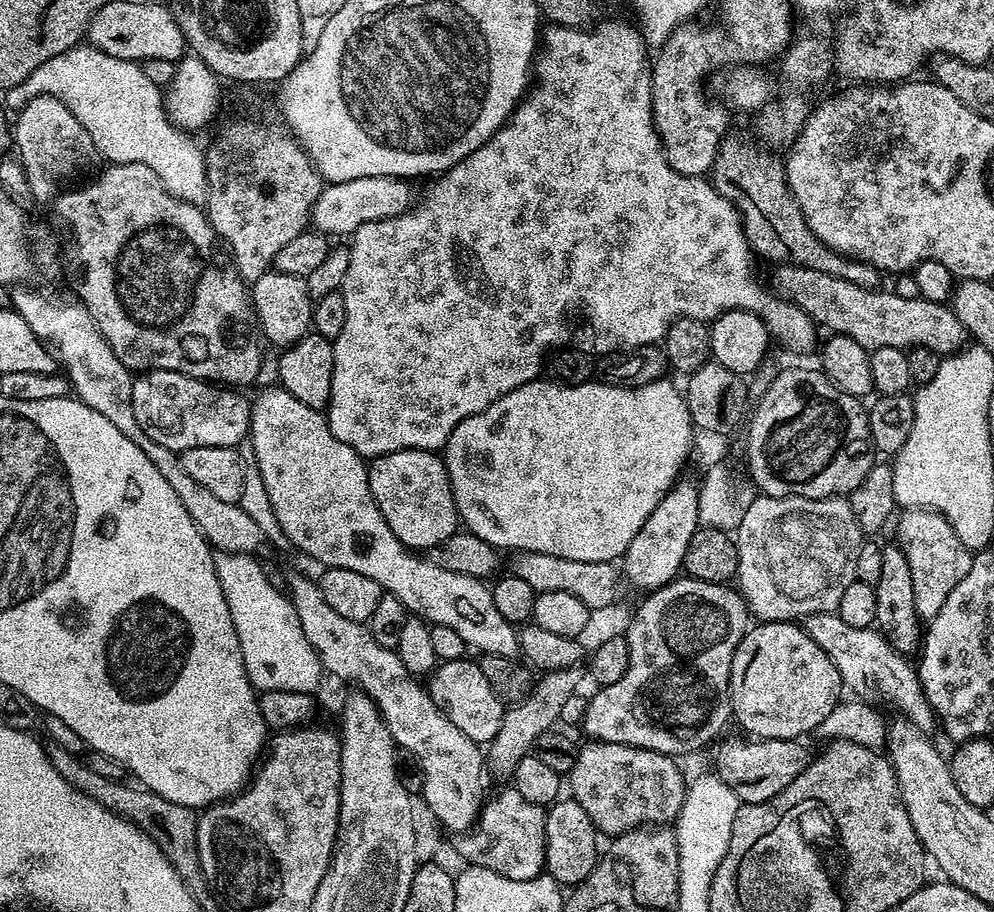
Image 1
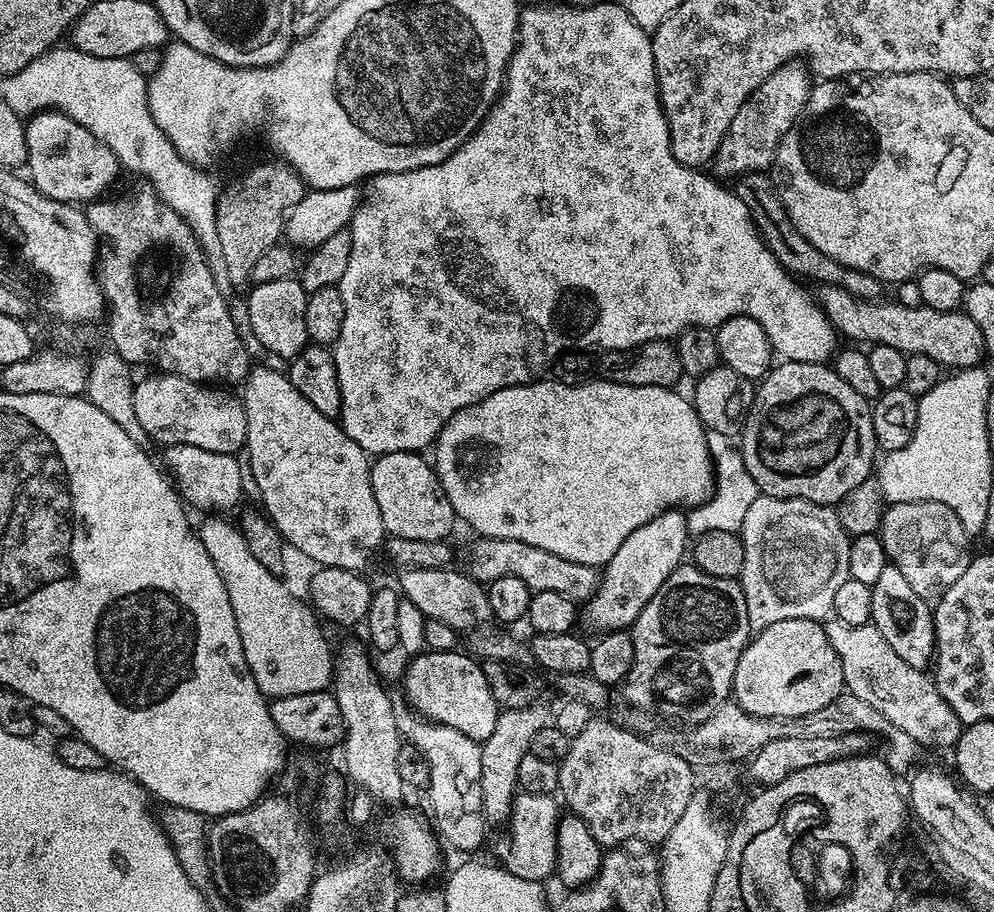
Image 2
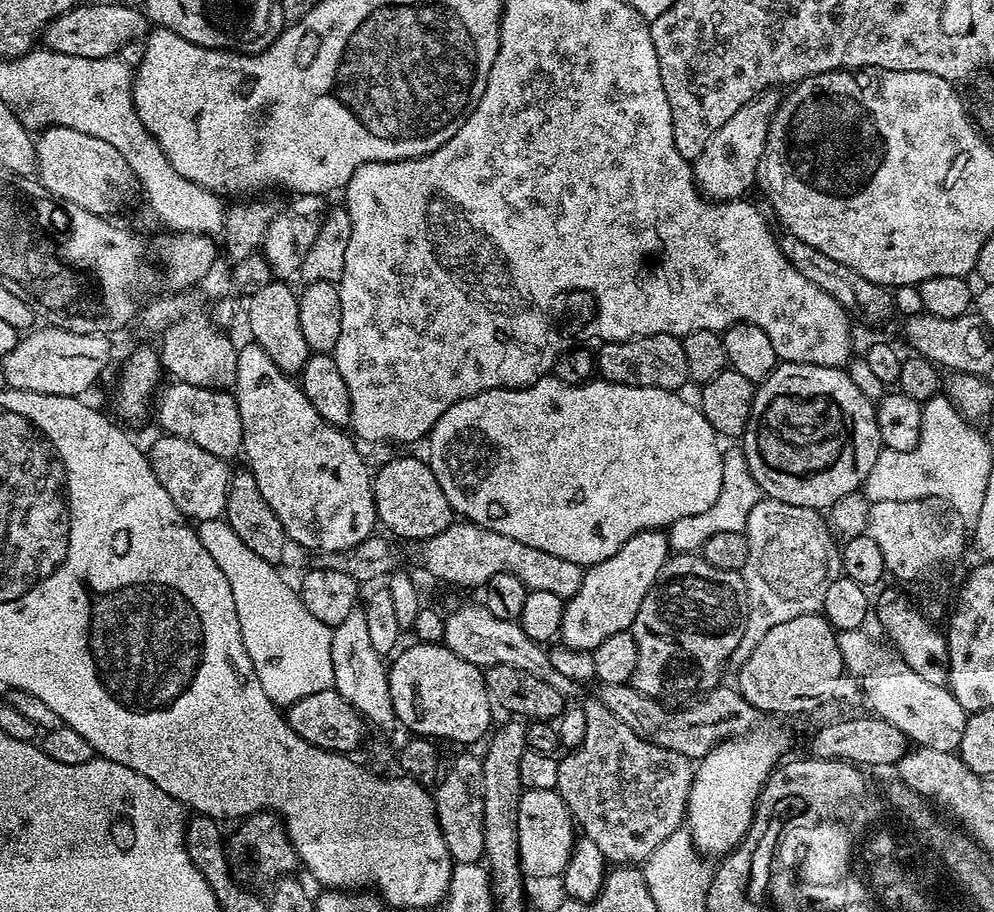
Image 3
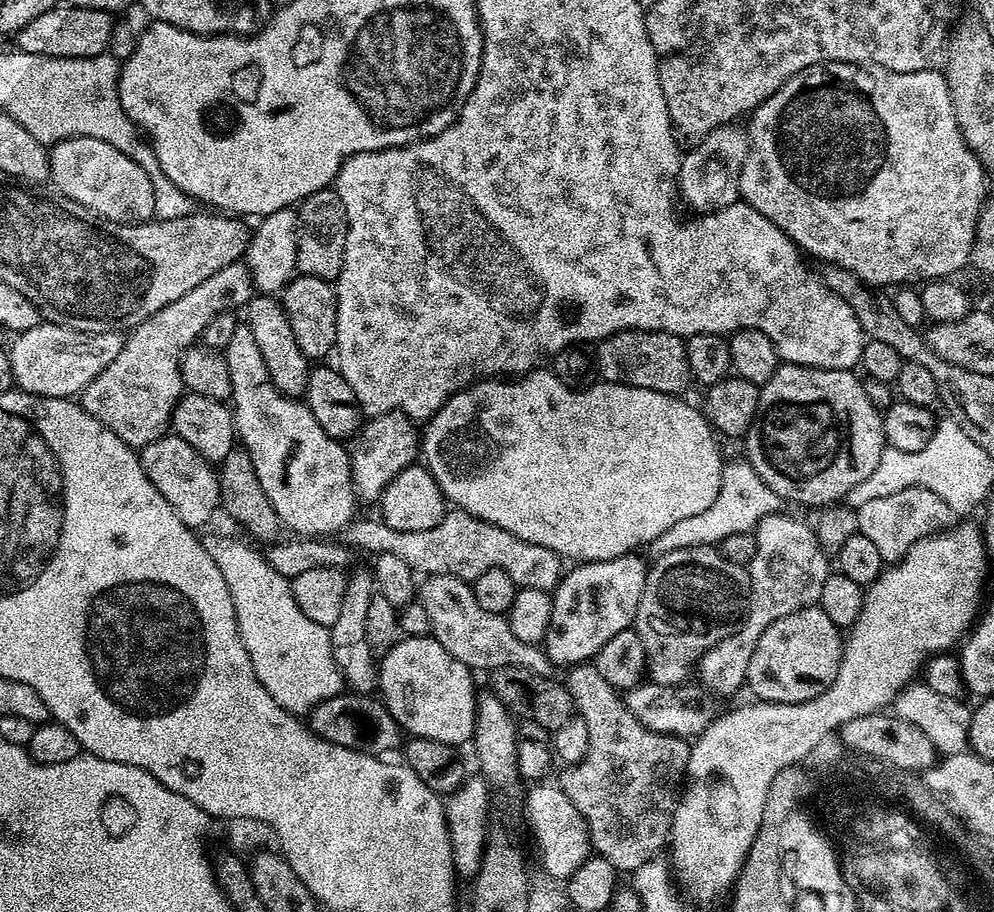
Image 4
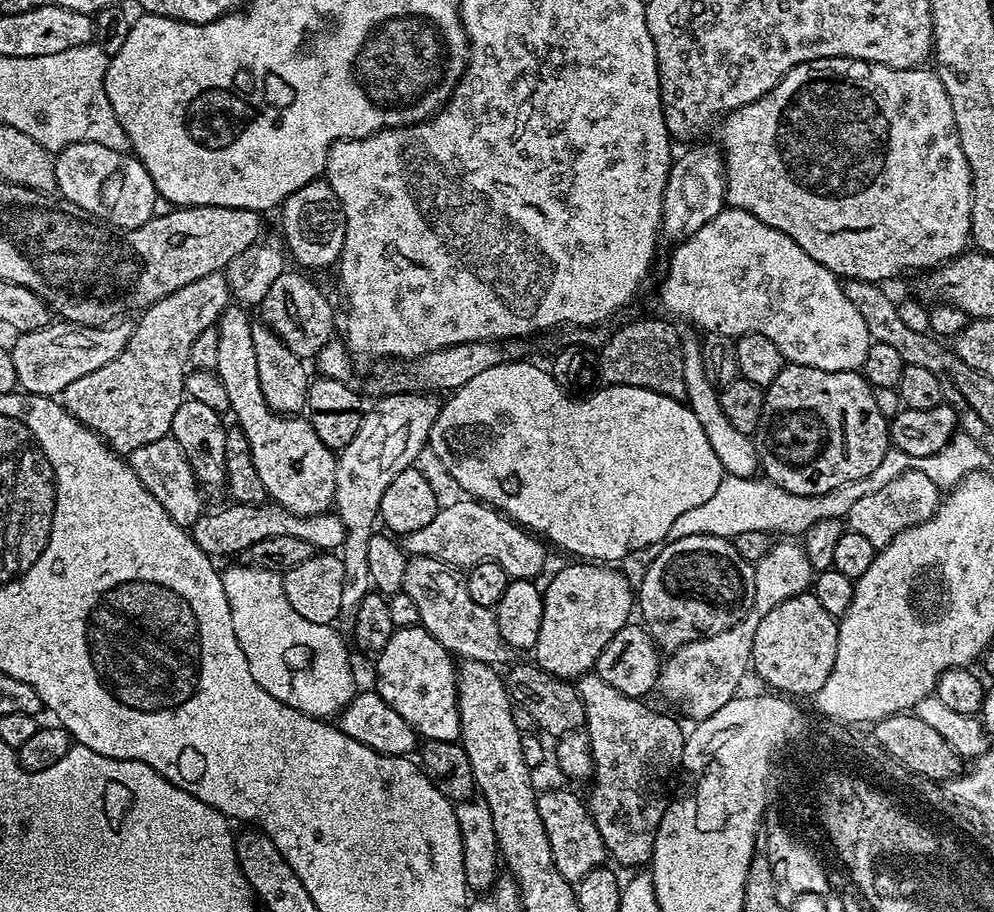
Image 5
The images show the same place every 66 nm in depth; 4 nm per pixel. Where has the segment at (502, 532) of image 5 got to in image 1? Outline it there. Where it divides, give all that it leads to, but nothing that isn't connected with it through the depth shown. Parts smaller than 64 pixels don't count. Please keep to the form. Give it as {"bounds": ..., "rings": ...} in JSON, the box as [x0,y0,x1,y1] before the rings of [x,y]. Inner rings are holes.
{"bounds":[511,552,622,610],"rings":[[[516,552],[513,555],[511,575],[523,578],[537,594],[562,590],[574,594],[590,610],[608,608],[620,596],[622,572],[612,562],[574,562],[574,558],[557,558],[554,554]]]}

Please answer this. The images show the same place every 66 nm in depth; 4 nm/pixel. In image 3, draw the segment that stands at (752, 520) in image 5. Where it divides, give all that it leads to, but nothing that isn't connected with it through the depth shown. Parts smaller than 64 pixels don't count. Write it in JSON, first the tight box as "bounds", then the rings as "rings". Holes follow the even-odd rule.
{"bounds":[666,447,762,554],"rings":[[[725,447],[722,455],[722,490],[718,490],[718,502],[710,506],[710,510],[702,510],[702,514],[690,514],[690,518],[678,518],[678,522],[669,524],[666,529],[668,546],[676,554],[696,554],[704,547],[704,540],[710,534],[722,534],[726,530],[744,532],[746,522],[750,518],[750,510],[762,499],[758,482],[754,482],[754,474],[750,474],[748,463],[744,457],[743,447]]]}

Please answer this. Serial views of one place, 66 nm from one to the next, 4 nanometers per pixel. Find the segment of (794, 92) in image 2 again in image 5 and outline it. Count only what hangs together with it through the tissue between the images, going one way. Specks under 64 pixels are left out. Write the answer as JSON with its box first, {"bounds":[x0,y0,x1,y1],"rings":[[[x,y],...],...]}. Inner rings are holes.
{"bounds":[660,143,728,242],"rings":[[[697,143],[695,146],[697,148],[692,148],[689,152],[684,152],[675,157],[672,162],[672,169],[668,172],[668,181],[666,182],[666,190],[664,191],[664,197],[662,198],[662,218],[660,219],[660,232],[662,233],[663,239],[664,236],[668,240],[672,240],[671,242],[679,242],[682,240],[688,240],[692,237],[695,232],[698,230],[702,230],[702,226],[706,226],[706,222],[710,222],[715,218],[715,216],[719,213],[724,211],[726,207],[726,193],[728,191],[728,187],[726,186],[726,178],[724,177],[724,154],[723,151],[719,147],[716,148],[712,144],[700,144]]]}

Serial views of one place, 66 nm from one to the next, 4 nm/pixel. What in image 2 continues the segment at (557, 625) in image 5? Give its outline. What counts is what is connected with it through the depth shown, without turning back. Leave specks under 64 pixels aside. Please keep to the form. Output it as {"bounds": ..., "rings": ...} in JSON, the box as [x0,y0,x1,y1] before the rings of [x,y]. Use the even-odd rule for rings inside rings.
{"bounds":[583,510,689,633],"rings":[[[680,510],[663,512],[646,522],[646,526],[638,526],[638,530],[634,530],[634,534],[630,534],[630,538],[618,546],[618,554],[603,565],[599,589],[583,605],[583,619],[585,616],[589,626],[600,628],[601,633],[631,629],[646,602],[658,594],[662,582],[666,582],[672,571],[680,567],[689,540],[688,517]]]}

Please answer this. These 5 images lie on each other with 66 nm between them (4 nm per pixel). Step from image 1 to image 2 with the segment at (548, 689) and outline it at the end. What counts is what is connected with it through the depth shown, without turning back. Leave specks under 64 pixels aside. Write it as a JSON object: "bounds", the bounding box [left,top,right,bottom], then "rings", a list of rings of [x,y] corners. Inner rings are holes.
{"bounds":[480,702,550,825],"rings":[[[537,702],[525,708],[505,708],[500,713],[498,722],[494,722],[494,731],[490,738],[480,744],[482,754],[482,810],[489,821],[503,825],[512,815],[512,804],[520,787],[518,766],[522,758],[531,752],[532,743],[538,730],[550,722],[550,708],[544,702]]]}

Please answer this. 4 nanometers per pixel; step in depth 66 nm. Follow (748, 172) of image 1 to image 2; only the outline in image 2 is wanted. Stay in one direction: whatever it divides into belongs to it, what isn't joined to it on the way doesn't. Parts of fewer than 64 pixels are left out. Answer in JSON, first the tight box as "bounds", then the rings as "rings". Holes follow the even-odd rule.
{"bounds":[734,174,886,301],"rings":[[[749,174],[737,183],[740,185],[735,185],[734,191],[746,202],[752,220],[755,221],[761,236],[768,243],[768,249],[774,254],[774,258],[778,258],[781,266],[793,276],[803,278],[805,281],[816,280],[817,285],[833,284],[850,294],[854,294],[854,298],[859,300],[879,301],[883,297],[880,295],[886,291],[882,281],[862,270],[843,268],[834,258],[822,254],[822,250],[818,250],[818,246],[806,242],[806,238],[802,238],[802,234],[798,234],[798,230],[788,217],[783,199],[778,195],[777,189],[776,192],[772,189],[772,184],[766,177],[767,175],[764,174]]]}

